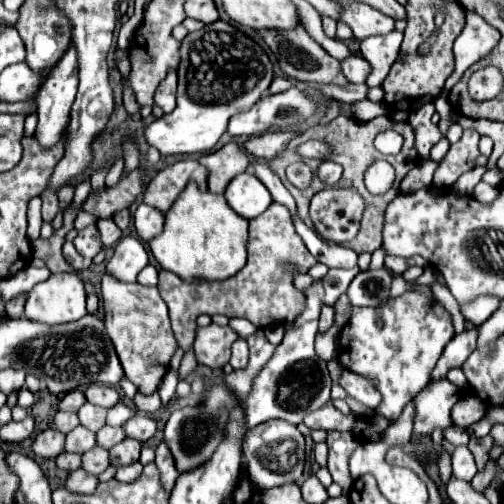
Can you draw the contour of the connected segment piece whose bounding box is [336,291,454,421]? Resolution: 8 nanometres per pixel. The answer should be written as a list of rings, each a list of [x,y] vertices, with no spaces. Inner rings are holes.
[[[406,291],[404,295],[390,299],[382,309],[356,307],[352,319],[340,331],[336,359],[344,369],[374,383],[382,395],[376,413],[388,421],[396,421],[412,397],[428,385],[430,375],[452,337],[452,315],[432,295]],[[378,319],[384,319],[382,329],[376,325]]]

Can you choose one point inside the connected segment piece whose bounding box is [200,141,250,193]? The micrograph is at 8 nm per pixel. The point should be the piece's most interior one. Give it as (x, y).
(230, 160)

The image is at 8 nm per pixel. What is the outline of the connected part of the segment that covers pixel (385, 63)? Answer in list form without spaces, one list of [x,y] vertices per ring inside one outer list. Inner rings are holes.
[[[396,29],[388,35],[374,35],[374,37],[366,37],[366,39],[360,41],[362,57],[372,67],[372,71],[366,79],[368,87],[380,87],[382,85],[392,63],[398,57],[400,43],[402,43],[402,33],[396,31]]]

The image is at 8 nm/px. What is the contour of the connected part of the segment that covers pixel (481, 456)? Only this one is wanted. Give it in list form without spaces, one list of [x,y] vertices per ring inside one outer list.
[[[482,437],[482,439],[470,439],[470,443],[468,443],[468,447],[470,447],[472,455],[474,455],[476,467],[478,467],[480,471],[484,471],[486,463],[490,461],[490,457],[488,457],[488,451],[490,451],[490,447],[492,447],[492,445],[494,445],[492,437]]]

